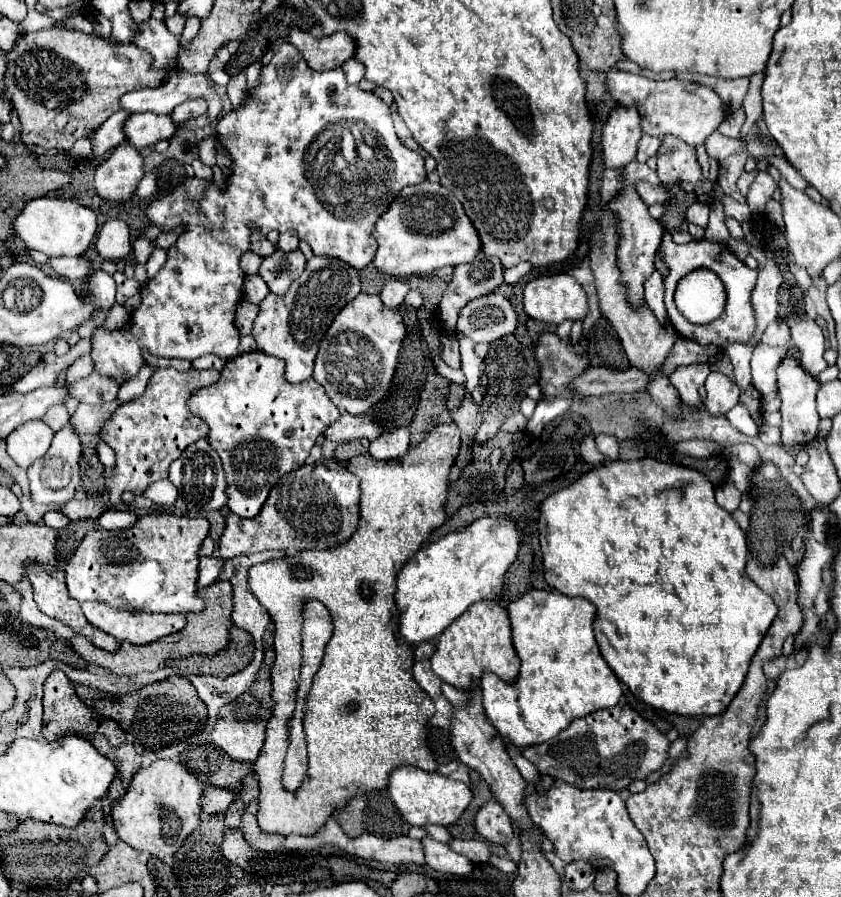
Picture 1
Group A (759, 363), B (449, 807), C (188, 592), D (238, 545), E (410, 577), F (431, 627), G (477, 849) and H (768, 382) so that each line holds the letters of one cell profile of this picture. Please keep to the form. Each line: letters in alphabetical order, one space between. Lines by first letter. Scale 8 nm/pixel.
A H
B
C
D
E F
G

